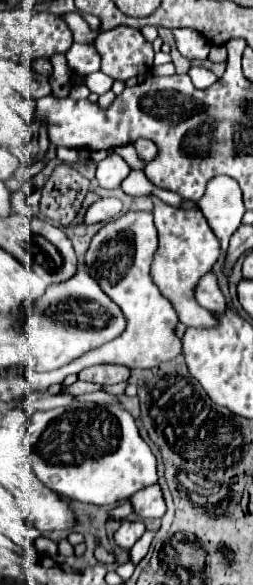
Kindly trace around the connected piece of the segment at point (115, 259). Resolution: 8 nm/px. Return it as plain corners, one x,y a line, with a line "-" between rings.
129,211
115,221
109,221
93,237
85,255
85,263
89,273
97,279
99,287
113,299
113,303
121,307
127,319
127,327
117,339
77,357
69,365
37,374
37,390
46,390
53,384
61,383
69,373
79,373
91,365
125,365
129,369
151,369
181,353
181,339
175,335
175,325
179,321
177,313
173,311
173,305
159,293
149,275
155,251
157,231
153,225
153,215
145,211

